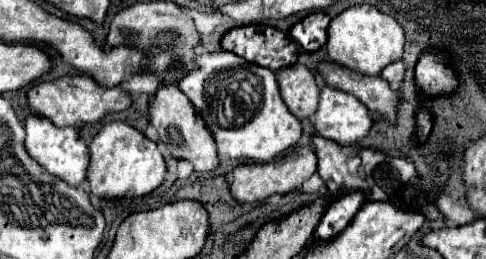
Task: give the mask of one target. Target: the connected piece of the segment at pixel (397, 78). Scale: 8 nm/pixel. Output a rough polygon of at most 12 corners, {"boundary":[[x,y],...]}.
{"boundary":[[401,61],[387,65],[381,77],[397,87],[403,81],[405,65]]}

